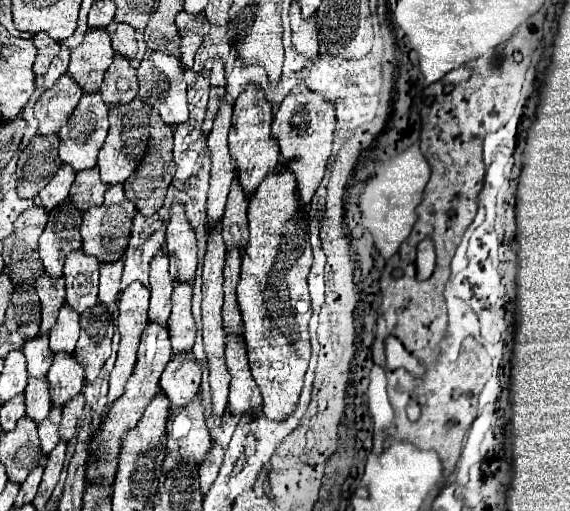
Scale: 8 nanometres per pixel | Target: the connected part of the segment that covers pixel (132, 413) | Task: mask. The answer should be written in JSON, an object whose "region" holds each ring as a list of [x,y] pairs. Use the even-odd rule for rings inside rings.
{"region":[[[147,324],[147,328],[143,330],[143,336],[141,336],[137,362],[135,362],[133,374],[129,376],[129,380],[125,384],[123,396],[119,396],[111,404],[105,420],[101,420],[97,430],[91,434],[89,460],[87,460],[87,478],[85,478],[87,486],[97,484],[99,490],[107,490],[107,488],[113,486],[113,480],[115,480],[115,474],[117,474],[117,468],[119,468],[119,452],[121,452],[121,446],[123,446],[123,436],[131,428],[137,426],[137,422],[141,418],[141,410],[145,410],[145,406],[157,394],[157,380],[163,372],[163,366],[169,362],[169,352],[171,352],[171,344],[167,340],[167,328],[159,326],[159,324]]]}

